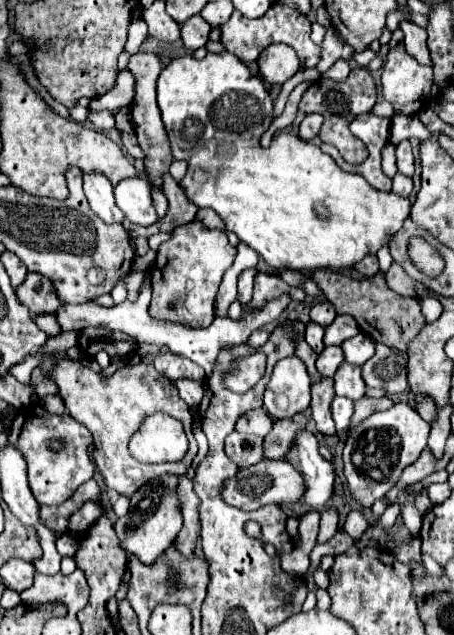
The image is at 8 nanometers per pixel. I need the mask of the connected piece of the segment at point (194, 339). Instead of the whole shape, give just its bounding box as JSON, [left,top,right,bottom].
[57,285,291,377]

